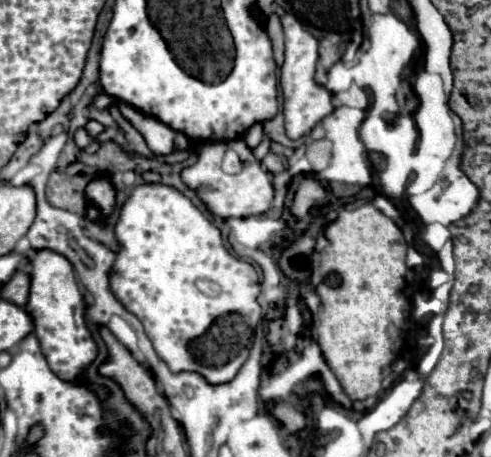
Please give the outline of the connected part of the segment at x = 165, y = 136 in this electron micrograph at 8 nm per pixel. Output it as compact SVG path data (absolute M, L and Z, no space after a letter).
M119 103L119 111L121 115L133 125L137 127L137 131L147 137L147 145L153 153L157 155L171 155L175 153L175 131L169 129L165 123L151 119L151 117L143 117L139 111L135 111L133 107L129 107L127 103Z

